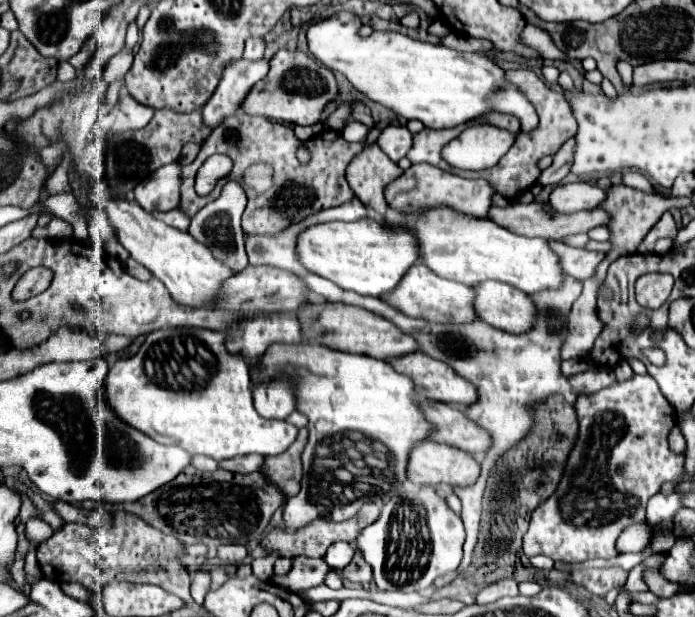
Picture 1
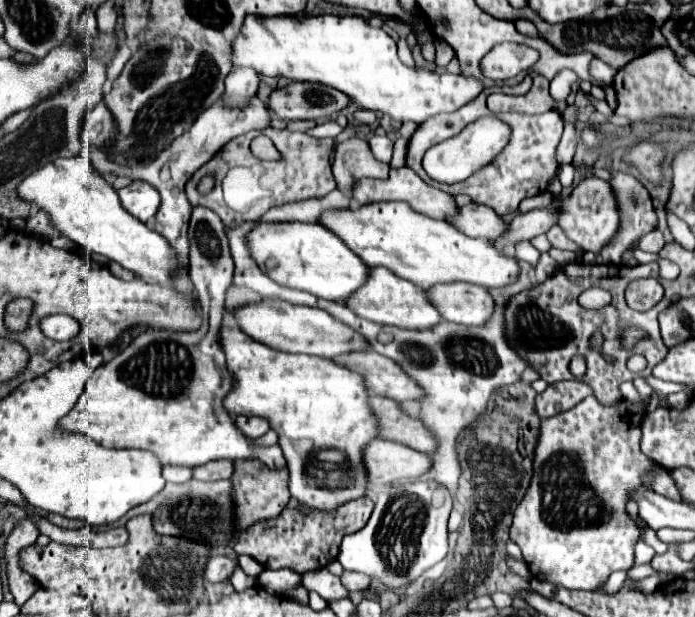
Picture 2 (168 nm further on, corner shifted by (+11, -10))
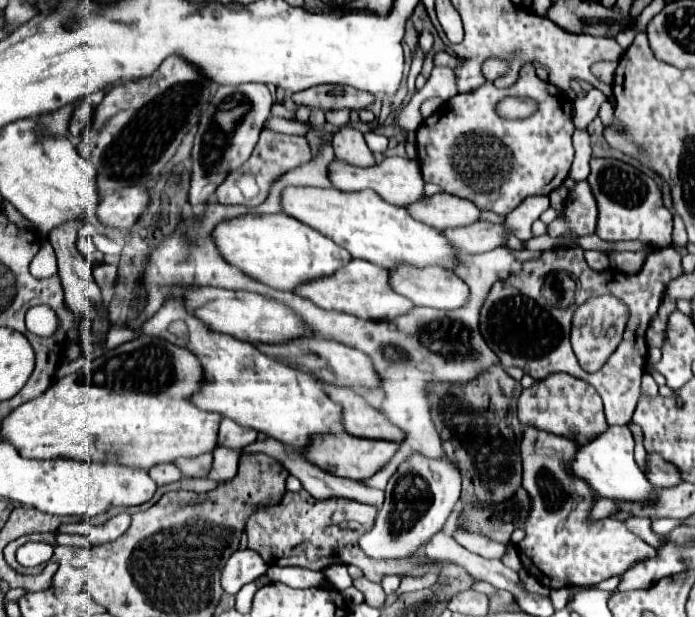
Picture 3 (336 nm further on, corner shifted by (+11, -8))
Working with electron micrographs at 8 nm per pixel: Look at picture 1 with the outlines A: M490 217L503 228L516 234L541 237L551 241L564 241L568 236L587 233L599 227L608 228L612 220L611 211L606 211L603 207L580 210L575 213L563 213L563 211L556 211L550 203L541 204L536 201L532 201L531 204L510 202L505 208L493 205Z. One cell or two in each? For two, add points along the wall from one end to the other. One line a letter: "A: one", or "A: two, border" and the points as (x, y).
A: one

